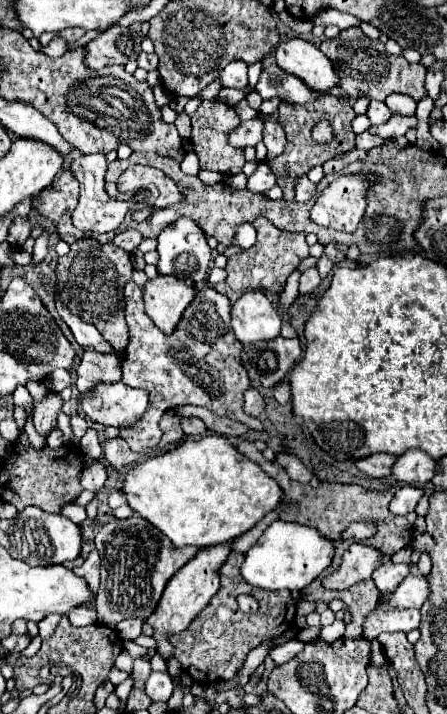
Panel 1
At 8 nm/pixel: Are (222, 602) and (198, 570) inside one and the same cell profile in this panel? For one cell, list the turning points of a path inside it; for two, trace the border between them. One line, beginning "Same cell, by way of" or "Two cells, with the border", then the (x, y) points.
Two cells, with the border (190, 625), (191, 621), (209, 604), (213, 595), (219, 590), (221, 567), (225, 564), (227, 557), (232, 551)

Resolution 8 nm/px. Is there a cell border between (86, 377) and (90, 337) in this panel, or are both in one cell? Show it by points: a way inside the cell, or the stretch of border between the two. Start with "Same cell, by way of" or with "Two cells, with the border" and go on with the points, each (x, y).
Two cells, with the border (85, 348), (93, 348), (93, 351), (104, 352), (104, 354), (116, 355), (119, 358), (119, 361), (122, 361)

